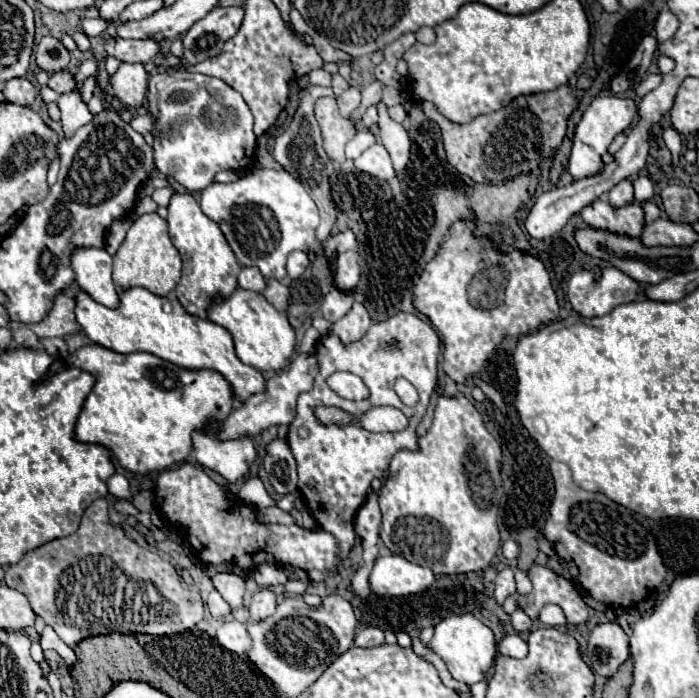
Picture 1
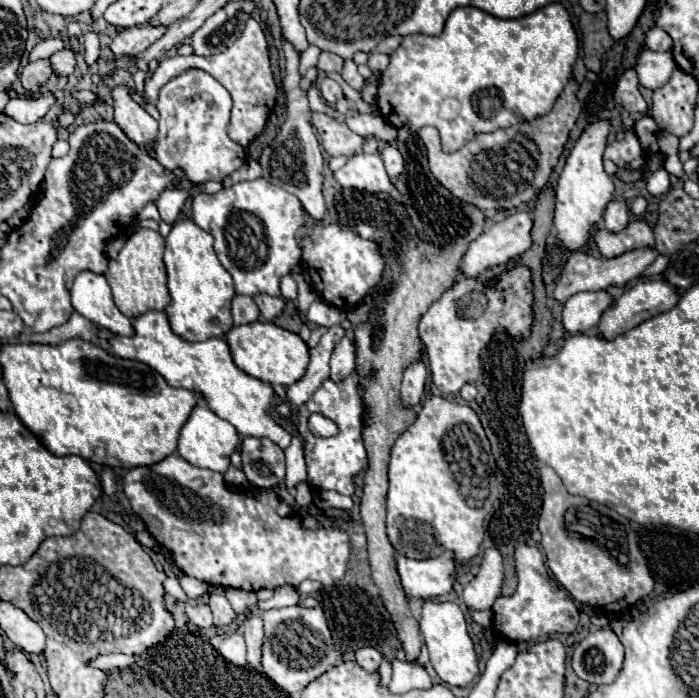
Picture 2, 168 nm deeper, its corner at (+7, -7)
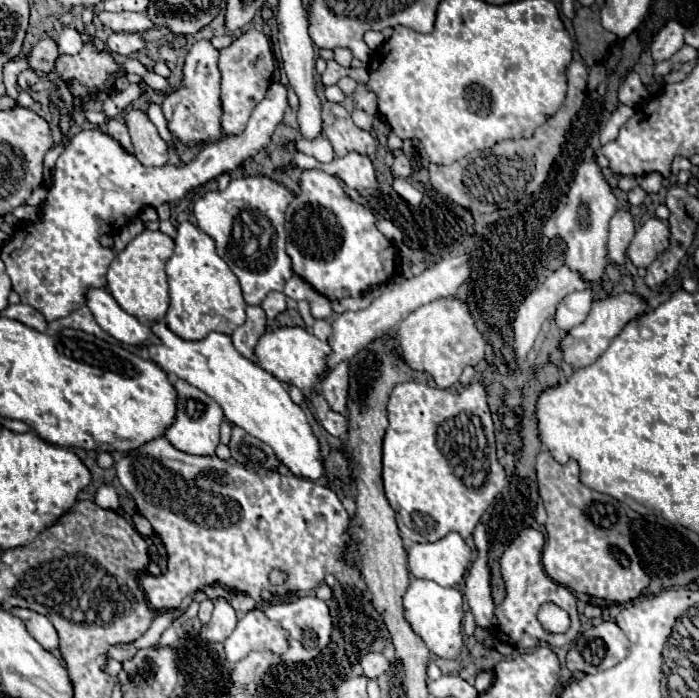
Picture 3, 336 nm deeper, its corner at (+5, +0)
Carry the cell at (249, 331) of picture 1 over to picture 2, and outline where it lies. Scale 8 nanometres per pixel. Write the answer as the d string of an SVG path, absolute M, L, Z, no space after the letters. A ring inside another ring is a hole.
M254 320L248 324L232 326L224 338L232 350L234 364L242 372L246 372L266 384L290 386L304 376L304 370L308 366L308 346L304 346L304 342L298 334L284 330L284 328L276 326L274 322Z

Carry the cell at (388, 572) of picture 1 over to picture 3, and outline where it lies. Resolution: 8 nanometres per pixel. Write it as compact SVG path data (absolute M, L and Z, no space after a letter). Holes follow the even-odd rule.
M448 533L434 543L416 543L408 551L410 573L442 587L456 587L470 565L472 549L460 533Z

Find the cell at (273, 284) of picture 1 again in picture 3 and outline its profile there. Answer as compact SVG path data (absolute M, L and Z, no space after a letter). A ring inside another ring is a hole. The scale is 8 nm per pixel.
M272 291L264 301L262 301L262 309L266 313L268 319L274 319L276 315L280 315L286 309L286 295Z

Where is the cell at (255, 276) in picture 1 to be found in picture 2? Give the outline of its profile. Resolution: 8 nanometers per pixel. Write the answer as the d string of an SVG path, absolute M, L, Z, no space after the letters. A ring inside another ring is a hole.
M236 294L232 300L232 318L234 318L234 324L246 324L246 322L258 320L260 310L258 310L254 298L244 296L244 294Z

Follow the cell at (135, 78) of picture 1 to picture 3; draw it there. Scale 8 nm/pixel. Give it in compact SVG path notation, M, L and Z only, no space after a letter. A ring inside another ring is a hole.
M136 109L126 111L126 125L134 143L136 159L146 167L158 167L168 163L168 147L160 139L154 123Z

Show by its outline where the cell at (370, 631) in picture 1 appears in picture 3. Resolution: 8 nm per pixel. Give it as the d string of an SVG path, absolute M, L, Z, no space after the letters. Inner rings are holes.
M368 653L362 657L360 661L362 671L368 679L378 679L380 675L384 675L390 669L390 663L386 661L386 657L382 653Z

